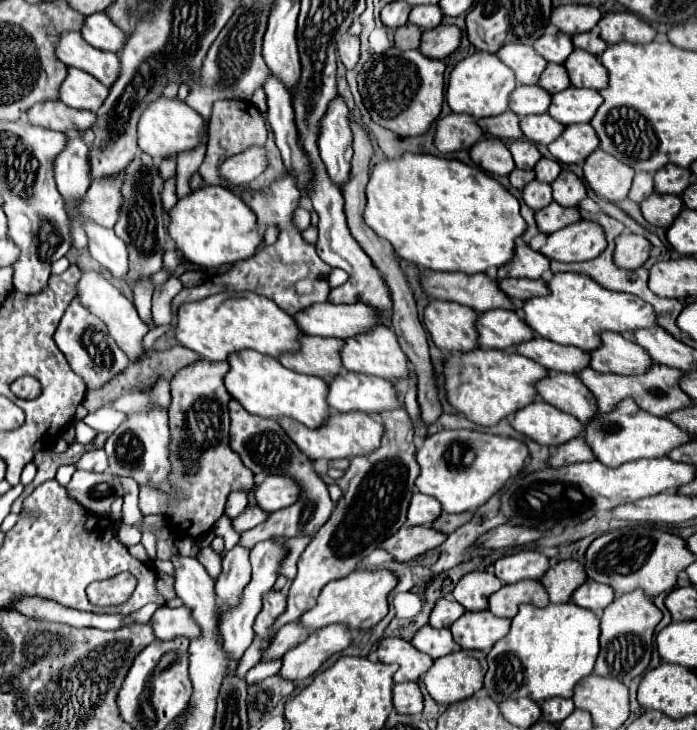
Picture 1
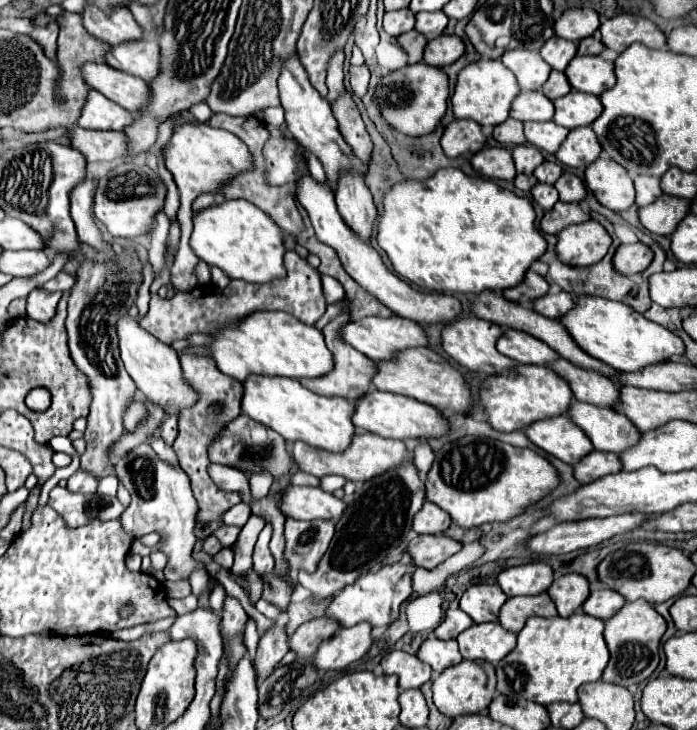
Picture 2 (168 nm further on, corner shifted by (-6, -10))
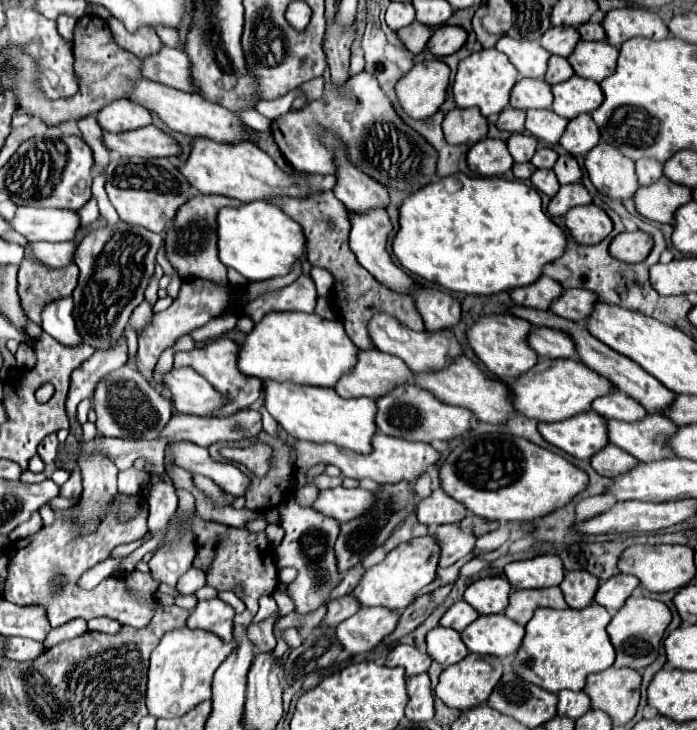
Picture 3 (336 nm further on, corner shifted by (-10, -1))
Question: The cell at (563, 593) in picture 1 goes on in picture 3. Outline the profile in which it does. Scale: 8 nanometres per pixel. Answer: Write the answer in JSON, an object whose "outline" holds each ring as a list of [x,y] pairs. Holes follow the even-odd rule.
{"outline":[[[574,570],[566,574],[560,588],[570,608],[586,608],[594,602],[594,594],[598,590],[598,578],[586,570]]]}

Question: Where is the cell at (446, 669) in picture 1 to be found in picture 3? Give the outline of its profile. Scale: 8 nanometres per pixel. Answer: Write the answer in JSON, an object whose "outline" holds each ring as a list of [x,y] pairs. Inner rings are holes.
{"outline":[[[468,654],[462,662],[442,670],[436,696],[450,708],[474,708],[488,700],[500,676],[502,664],[496,656],[490,656],[490,662],[486,662],[478,654]]]}

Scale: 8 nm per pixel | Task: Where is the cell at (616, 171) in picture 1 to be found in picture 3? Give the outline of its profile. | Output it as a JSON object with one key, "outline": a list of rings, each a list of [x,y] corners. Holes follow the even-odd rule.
{"outline":[[[600,142],[586,154],[584,168],[596,190],[612,200],[632,198],[638,190],[634,162],[606,142]]]}

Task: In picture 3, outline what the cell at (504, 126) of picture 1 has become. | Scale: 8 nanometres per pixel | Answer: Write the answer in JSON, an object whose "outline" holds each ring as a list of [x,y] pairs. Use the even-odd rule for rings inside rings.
{"outline":[[[506,108],[500,112],[496,126],[508,132],[524,132],[524,112],[516,108]]]}

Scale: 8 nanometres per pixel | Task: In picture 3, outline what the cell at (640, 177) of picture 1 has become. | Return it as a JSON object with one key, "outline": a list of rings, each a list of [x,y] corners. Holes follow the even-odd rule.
{"outline":[[[640,158],[636,162],[636,176],[638,176],[638,182],[642,186],[648,186],[650,182],[656,182],[658,178],[663,176],[663,166],[665,162],[658,162],[654,158]]]}

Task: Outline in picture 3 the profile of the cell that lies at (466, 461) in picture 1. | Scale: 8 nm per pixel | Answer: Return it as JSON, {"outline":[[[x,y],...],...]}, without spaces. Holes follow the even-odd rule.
{"outline":[[[476,434],[456,446],[440,468],[442,490],[486,520],[542,518],[586,490],[588,474],[546,448],[510,434]]]}

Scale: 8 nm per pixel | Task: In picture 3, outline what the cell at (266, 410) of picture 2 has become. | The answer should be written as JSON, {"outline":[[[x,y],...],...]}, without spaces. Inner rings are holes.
{"outline":[[[264,382],[264,402],[274,420],[296,440],[314,444],[332,442],[340,448],[354,450],[358,454],[372,452],[372,436],[376,434],[376,402],[370,398],[344,400],[336,390],[318,390],[316,386]]]}

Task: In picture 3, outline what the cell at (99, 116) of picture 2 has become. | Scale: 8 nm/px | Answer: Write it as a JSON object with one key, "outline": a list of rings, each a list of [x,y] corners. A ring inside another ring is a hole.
{"outline":[[[116,100],[110,106],[104,106],[96,114],[96,118],[98,118],[102,130],[114,132],[114,134],[138,130],[152,122],[150,112],[132,100]]]}

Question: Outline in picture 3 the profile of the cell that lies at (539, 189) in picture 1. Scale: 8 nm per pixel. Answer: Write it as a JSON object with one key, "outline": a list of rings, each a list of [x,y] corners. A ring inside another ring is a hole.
{"outline":[[[536,170],[536,172],[530,176],[530,180],[532,180],[532,184],[534,184],[540,192],[544,192],[544,194],[550,196],[550,198],[552,198],[552,196],[558,192],[558,188],[560,188],[554,170]]]}

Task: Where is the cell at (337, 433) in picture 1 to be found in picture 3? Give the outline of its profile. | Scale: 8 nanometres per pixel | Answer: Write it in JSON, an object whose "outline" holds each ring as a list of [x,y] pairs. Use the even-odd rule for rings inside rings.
{"outline":[[[378,432],[372,438],[372,454],[354,454],[350,450],[342,450],[340,446],[330,446],[330,444],[312,444],[312,442],[302,442],[298,440],[294,446],[296,452],[296,468],[298,472],[308,472],[314,464],[324,462],[324,464],[334,464],[342,470],[344,476],[348,478],[370,478],[376,484],[398,484],[402,480],[406,482],[416,482],[430,466],[434,466],[440,460],[440,454],[430,446],[430,444],[422,444],[422,442],[406,442],[406,440],[398,440],[398,438],[390,438],[384,436],[382,432]]]}

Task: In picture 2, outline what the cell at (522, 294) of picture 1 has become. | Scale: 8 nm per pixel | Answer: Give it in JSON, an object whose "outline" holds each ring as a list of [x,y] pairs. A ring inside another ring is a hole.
{"outline":[[[566,291],[558,293],[558,295],[548,293],[548,295],[542,295],[532,301],[532,309],[550,319],[560,319],[570,307],[574,307],[574,301],[572,301],[570,293],[566,293]]]}

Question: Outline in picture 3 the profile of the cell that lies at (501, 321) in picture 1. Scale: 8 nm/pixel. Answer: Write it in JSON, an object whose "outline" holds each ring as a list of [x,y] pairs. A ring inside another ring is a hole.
{"outline":[[[538,326],[530,332],[528,344],[540,358],[574,358],[576,344],[570,334],[562,334],[562,330]]]}

